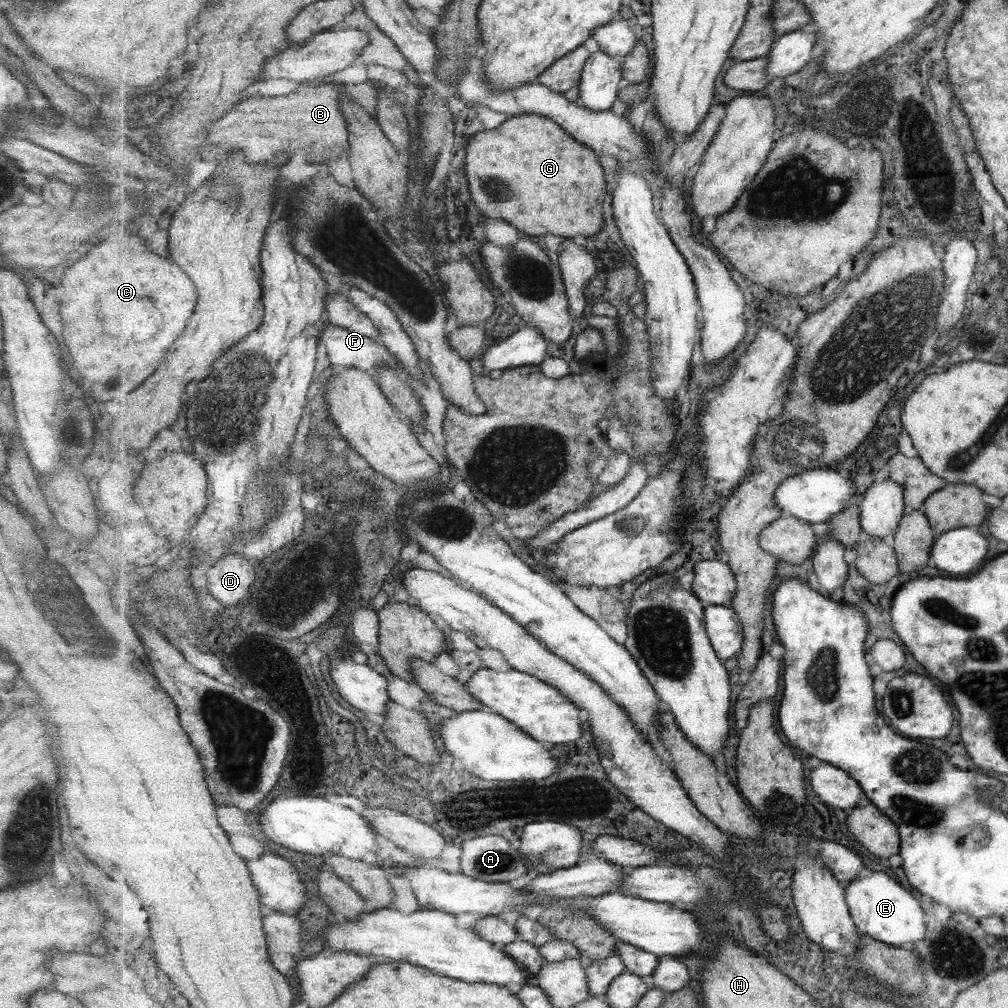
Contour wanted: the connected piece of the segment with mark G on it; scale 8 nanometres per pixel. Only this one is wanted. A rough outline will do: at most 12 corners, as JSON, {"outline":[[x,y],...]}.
{"outline":[[547,116],[468,142],[489,218],[528,235],[605,224],[602,157]]}

